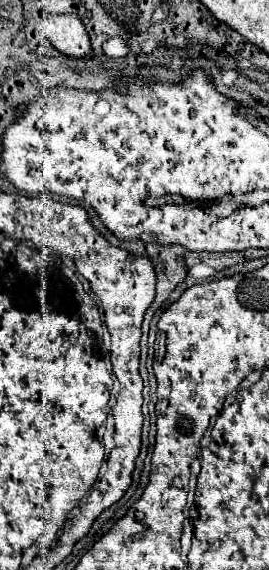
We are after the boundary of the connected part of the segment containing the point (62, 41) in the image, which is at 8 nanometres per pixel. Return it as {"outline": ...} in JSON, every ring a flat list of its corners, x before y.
{"outline":[[47,16,45,38,69,58,87,58,91,54,91,40,79,16]]}

